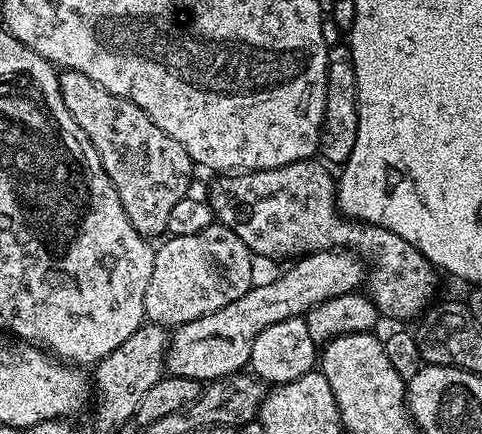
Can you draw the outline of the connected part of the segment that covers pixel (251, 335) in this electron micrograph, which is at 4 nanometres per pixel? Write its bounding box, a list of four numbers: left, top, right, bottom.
[167,250,366,382]

